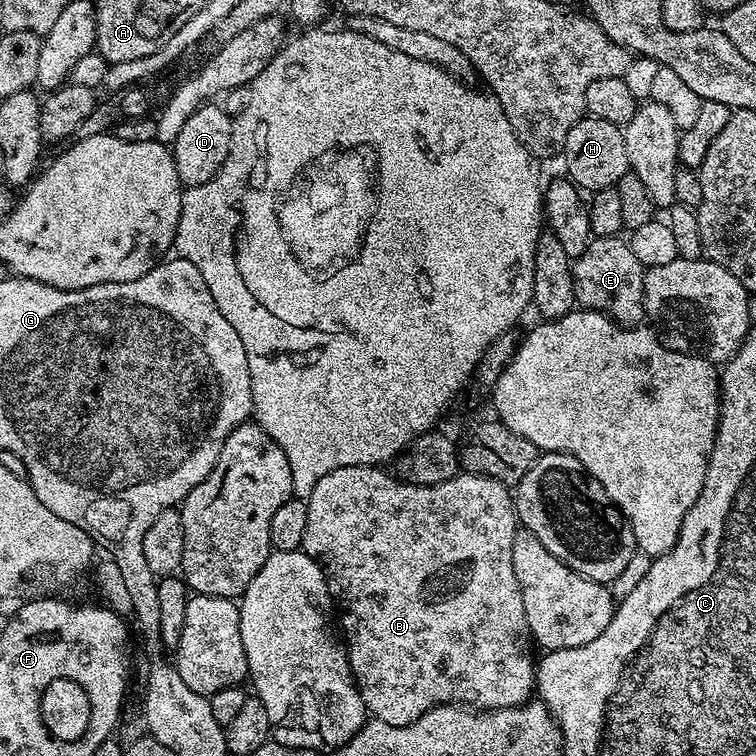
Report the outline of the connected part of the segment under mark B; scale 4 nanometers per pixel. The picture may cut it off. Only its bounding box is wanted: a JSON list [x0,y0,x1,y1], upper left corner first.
[302,464,536,726]

